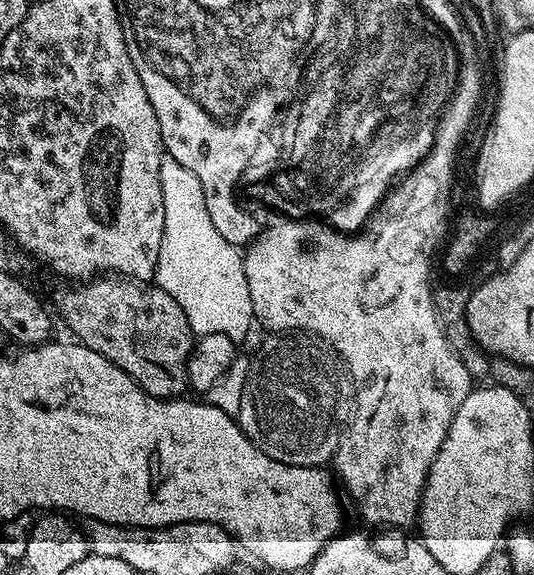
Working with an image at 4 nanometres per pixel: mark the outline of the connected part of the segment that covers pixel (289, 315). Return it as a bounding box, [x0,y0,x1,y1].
[242,31,482,529]

